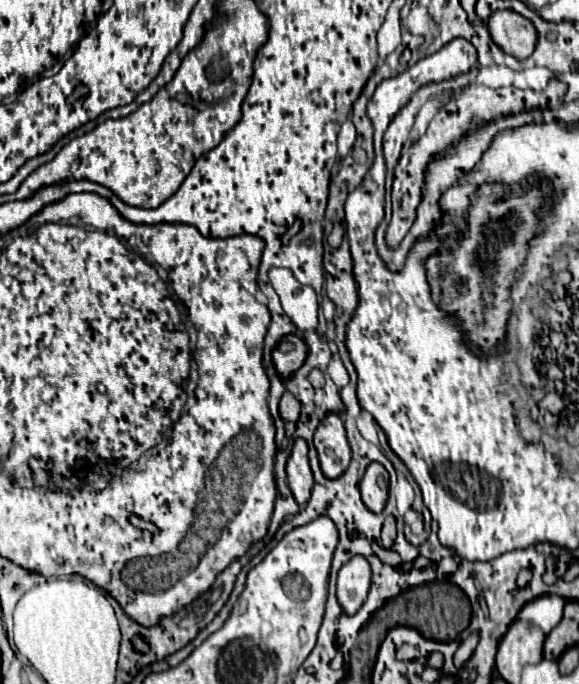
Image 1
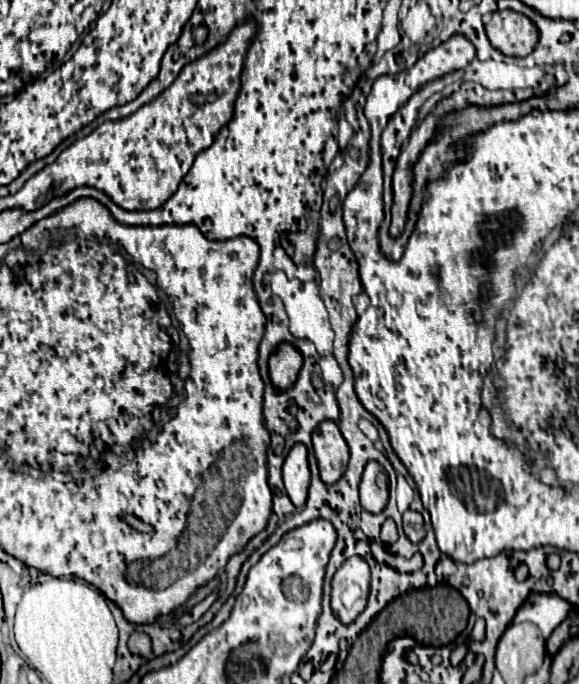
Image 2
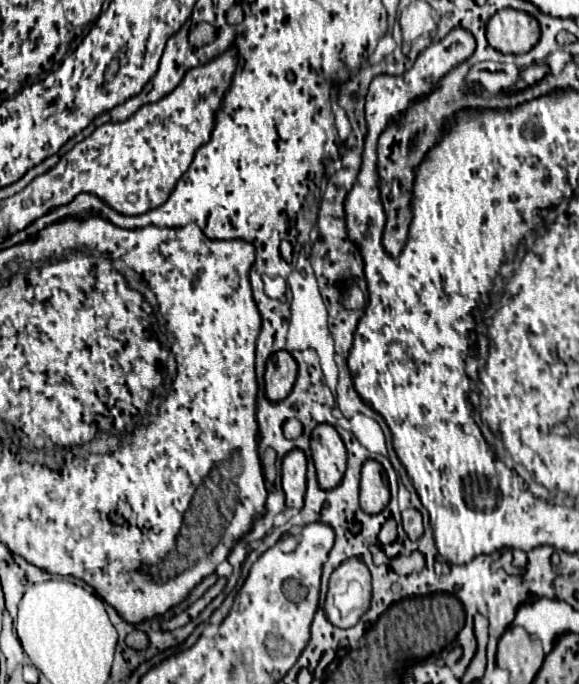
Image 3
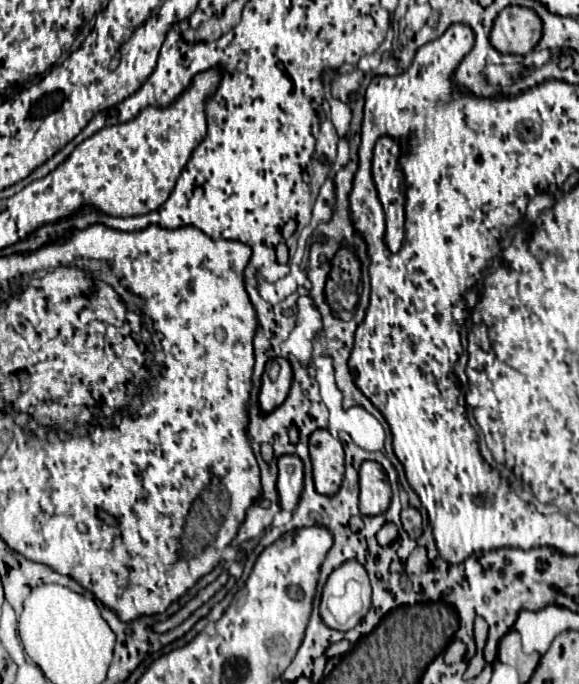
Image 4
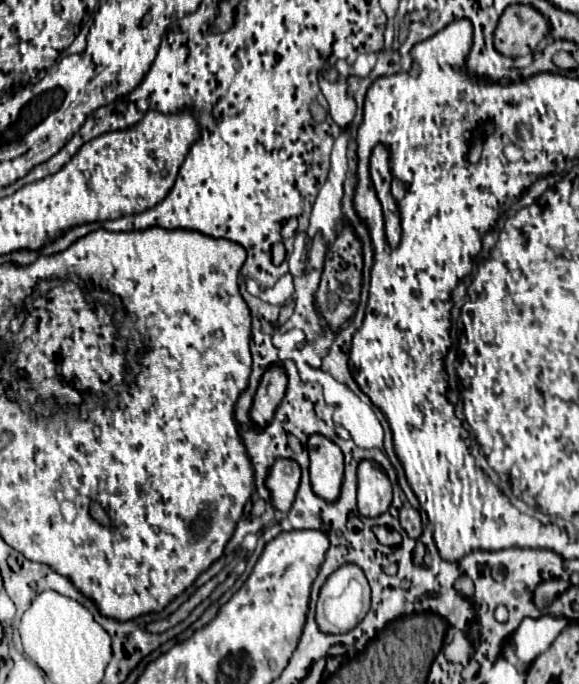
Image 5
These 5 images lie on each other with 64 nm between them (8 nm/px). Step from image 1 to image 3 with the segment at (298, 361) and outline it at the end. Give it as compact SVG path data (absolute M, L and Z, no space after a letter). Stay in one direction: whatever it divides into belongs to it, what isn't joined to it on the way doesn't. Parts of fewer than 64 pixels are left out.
M280 350L272 354L266 364L266 396L270 400L282 400L288 396L296 382L298 364L288 350Z

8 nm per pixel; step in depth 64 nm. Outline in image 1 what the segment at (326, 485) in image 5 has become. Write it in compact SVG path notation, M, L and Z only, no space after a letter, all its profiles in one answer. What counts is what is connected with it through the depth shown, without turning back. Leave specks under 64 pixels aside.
M330 412L320 420L320 426L314 434L314 446L318 450L322 472L328 478L338 478L350 464L350 444L346 438L344 422L338 414Z

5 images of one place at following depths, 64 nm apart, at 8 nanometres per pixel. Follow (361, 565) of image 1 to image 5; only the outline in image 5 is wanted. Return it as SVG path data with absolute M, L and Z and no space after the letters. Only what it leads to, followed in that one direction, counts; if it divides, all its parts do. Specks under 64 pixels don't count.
M344 564L336 572L332 572L324 588L320 590L316 606L316 622L322 632L344 634L350 632L368 614L368 608L370 608L370 586L362 568L356 564Z

